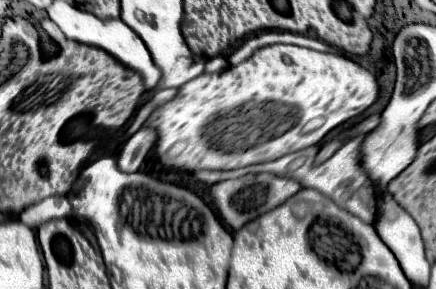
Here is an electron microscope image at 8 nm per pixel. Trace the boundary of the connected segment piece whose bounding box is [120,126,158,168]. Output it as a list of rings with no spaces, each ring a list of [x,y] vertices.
[[[142,126],[136,134],[130,136],[130,140],[124,144],[122,152],[120,152],[120,158],[134,158],[134,168],[138,164],[142,164],[142,158],[146,158],[146,154],[150,152],[150,148],[156,144],[158,136],[156,136],[156,128],[150,128],[150,126]]]

